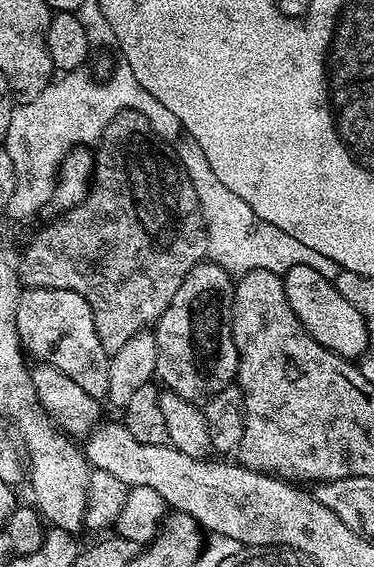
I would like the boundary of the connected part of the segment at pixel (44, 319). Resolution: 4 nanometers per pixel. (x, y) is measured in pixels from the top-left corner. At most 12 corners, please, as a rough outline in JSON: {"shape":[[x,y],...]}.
{"shape":[[23,289],[27,355],[93,398],[109,395],[111,355],[92,308],[67,290]]}

